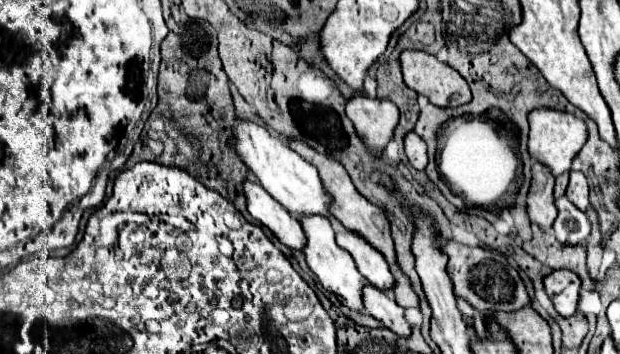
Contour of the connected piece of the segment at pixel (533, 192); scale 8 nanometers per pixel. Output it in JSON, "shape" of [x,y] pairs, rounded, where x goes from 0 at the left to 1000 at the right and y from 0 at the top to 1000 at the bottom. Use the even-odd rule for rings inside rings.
{"shape":[[[858,466],[858,517],[855,540],[848,556],[848,602],[858,630],[865,630],[874,653],[887,647],[894,619],[897,619],[897,579],[890,556],[890,528],[894,528],[894,500],[890,489],[871,466]]]}

